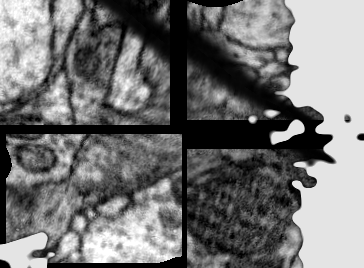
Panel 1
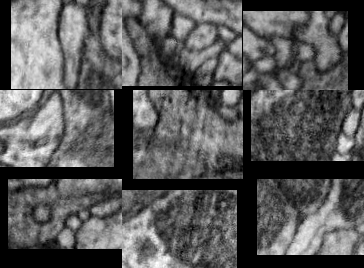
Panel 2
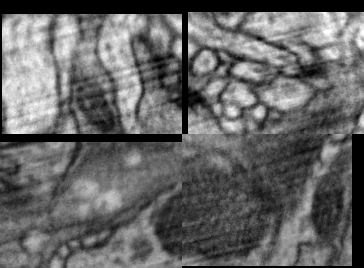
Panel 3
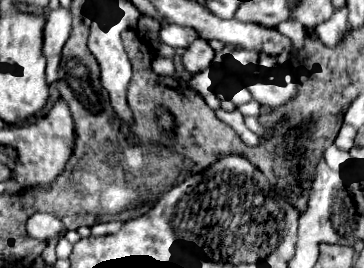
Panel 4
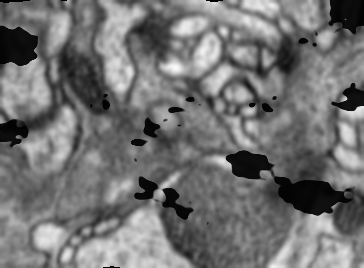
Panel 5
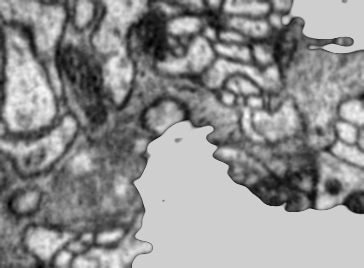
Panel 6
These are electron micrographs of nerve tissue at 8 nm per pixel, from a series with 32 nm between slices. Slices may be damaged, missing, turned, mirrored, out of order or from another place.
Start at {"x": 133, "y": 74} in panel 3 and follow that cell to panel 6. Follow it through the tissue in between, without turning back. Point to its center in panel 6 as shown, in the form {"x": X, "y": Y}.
{"x": 122, "y": 12}

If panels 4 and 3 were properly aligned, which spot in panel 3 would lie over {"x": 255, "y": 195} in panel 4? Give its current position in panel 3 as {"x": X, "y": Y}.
{"x": 236, "y": 191}

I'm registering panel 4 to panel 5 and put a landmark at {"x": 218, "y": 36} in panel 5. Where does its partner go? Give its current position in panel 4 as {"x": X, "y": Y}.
{"x": 208, "y": 47}

